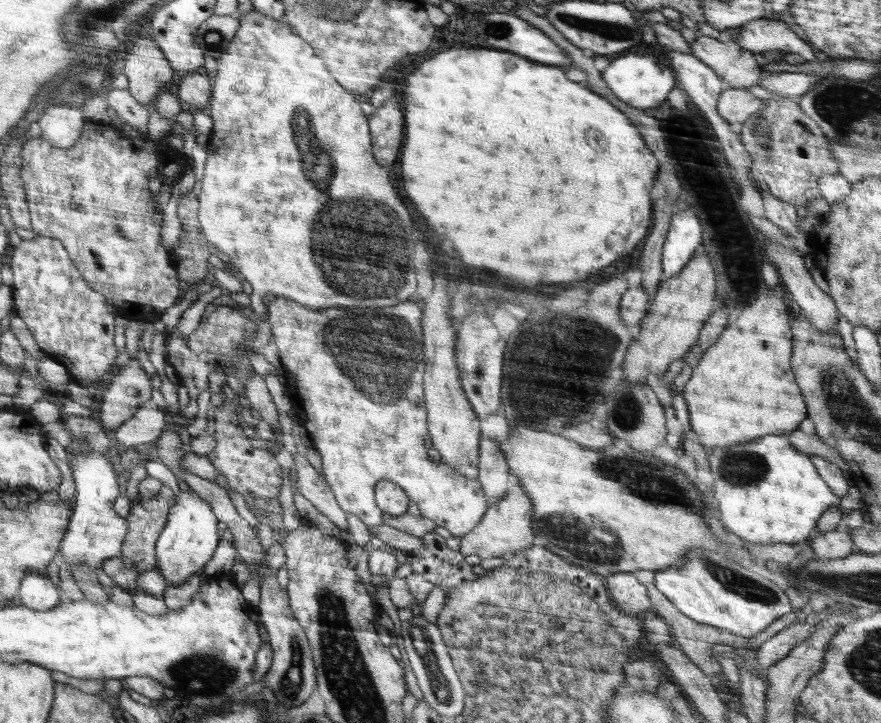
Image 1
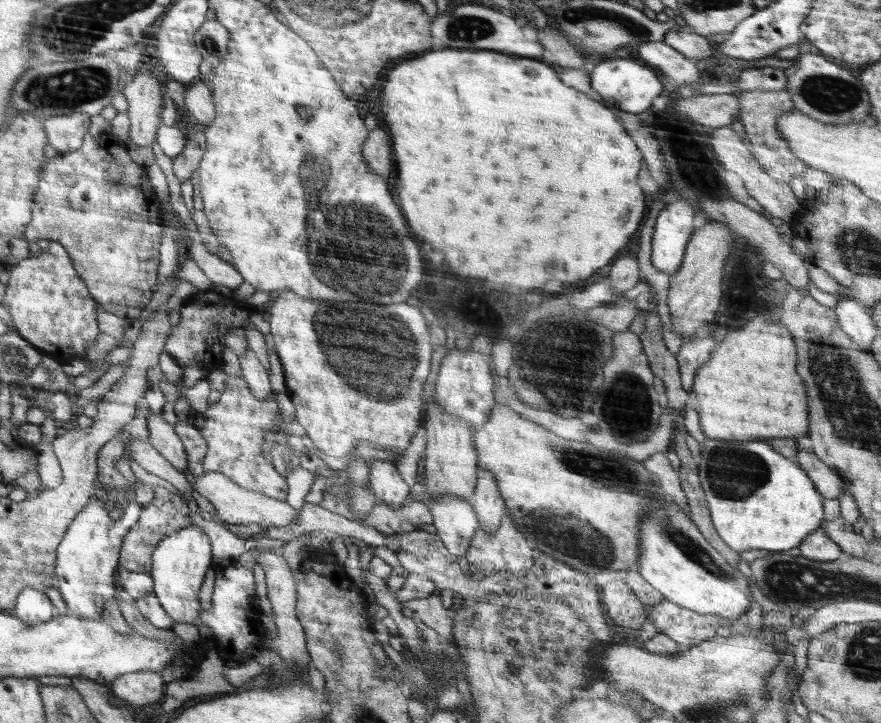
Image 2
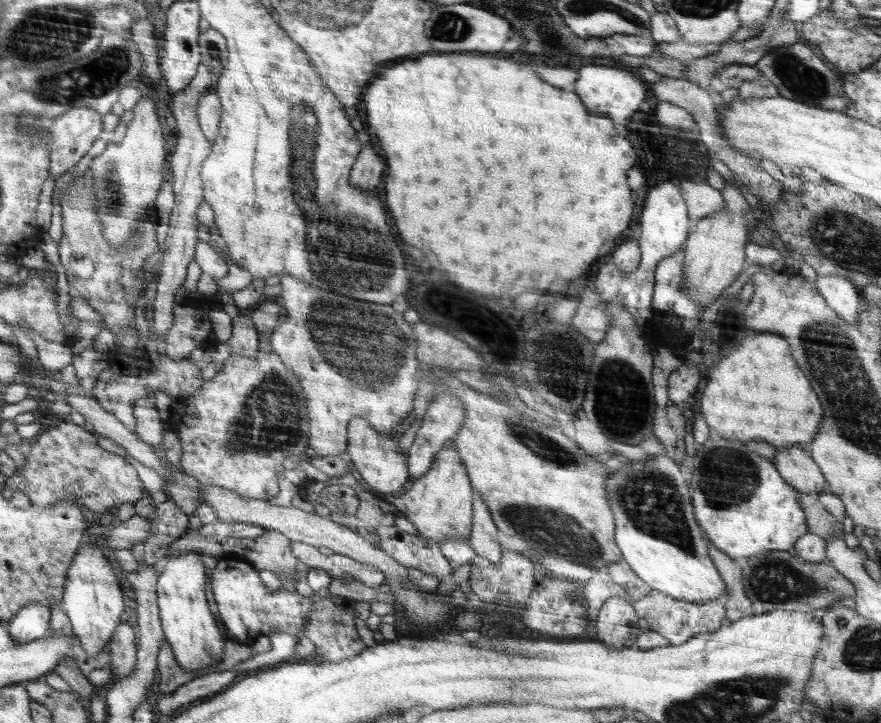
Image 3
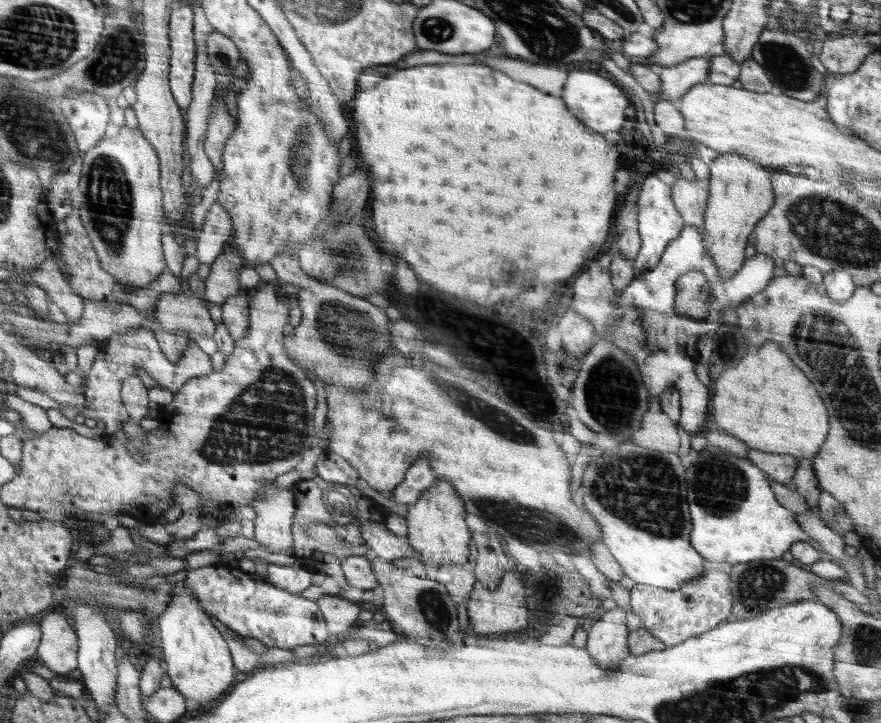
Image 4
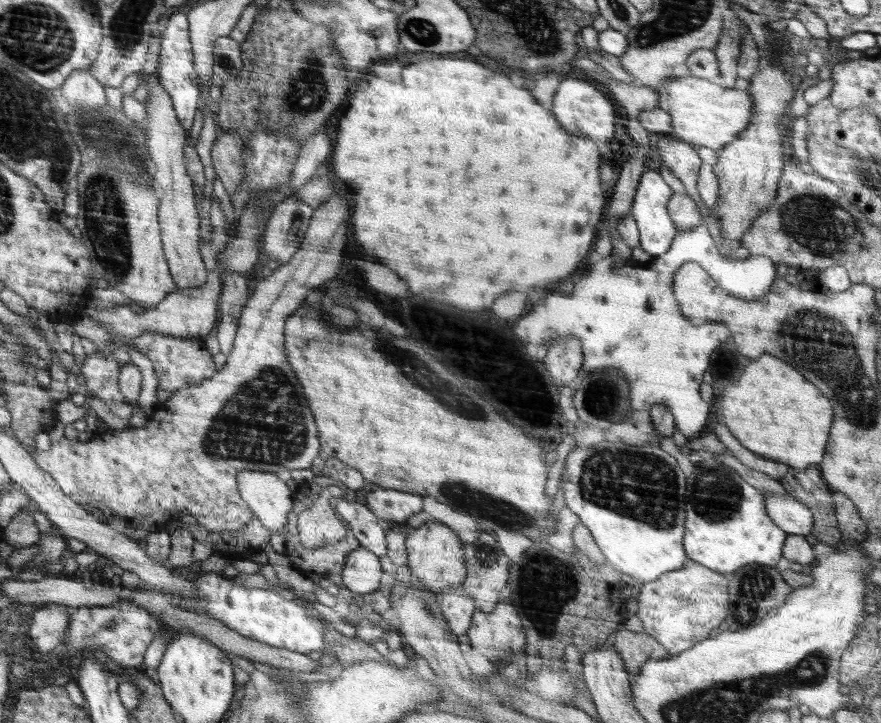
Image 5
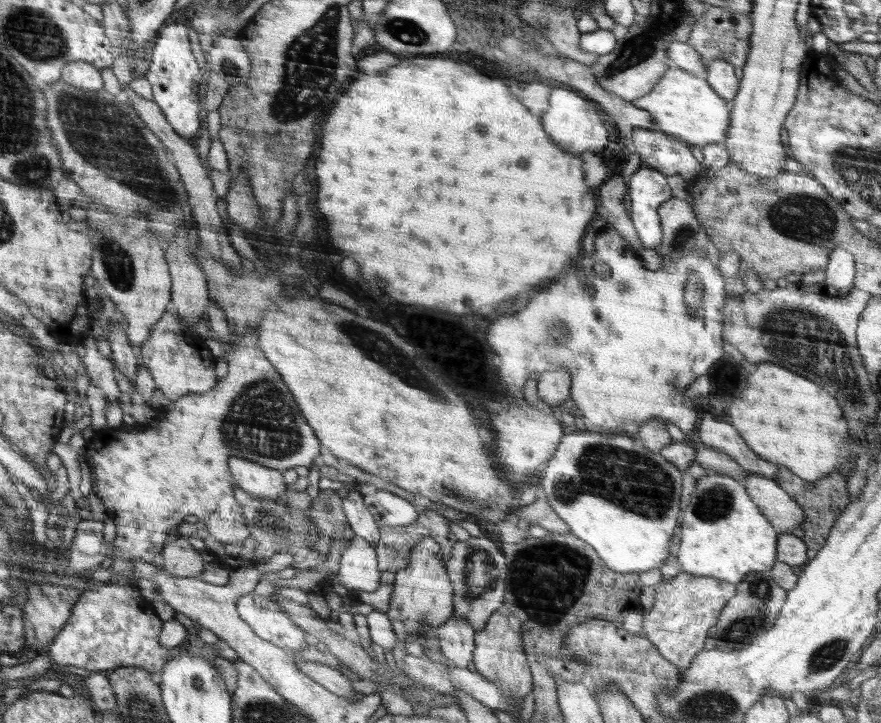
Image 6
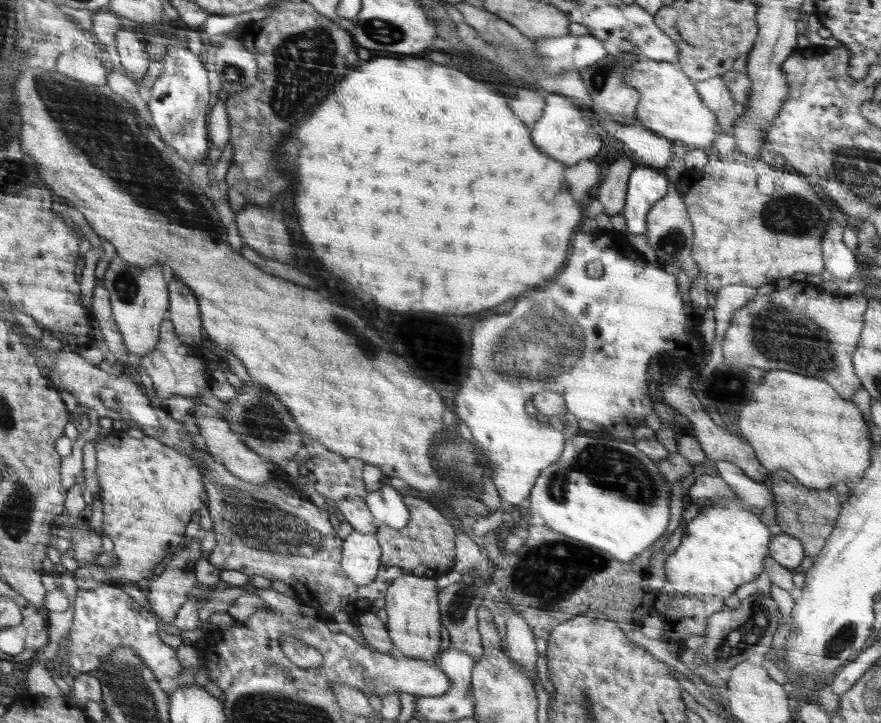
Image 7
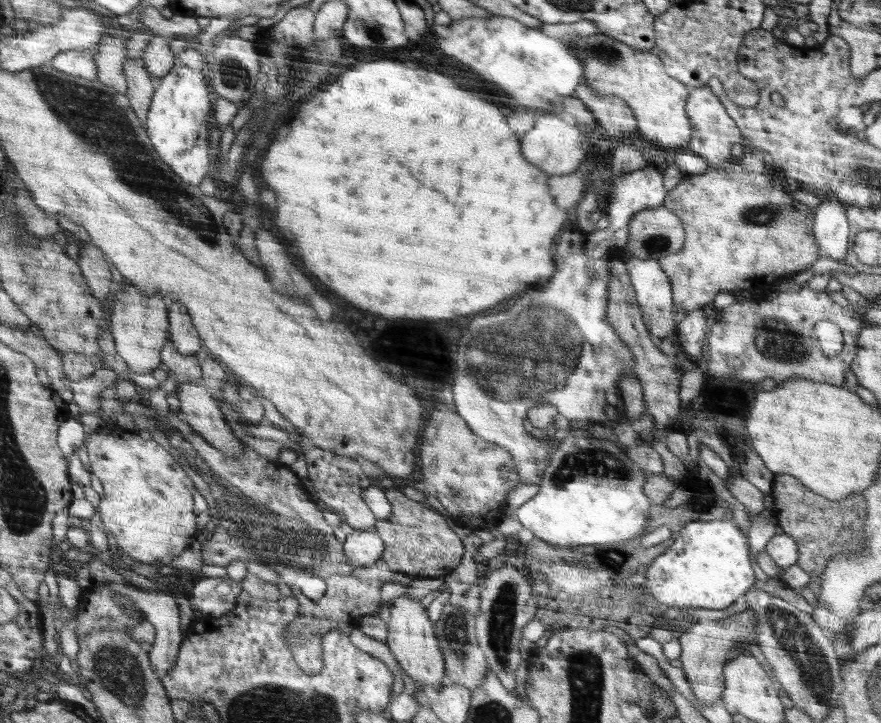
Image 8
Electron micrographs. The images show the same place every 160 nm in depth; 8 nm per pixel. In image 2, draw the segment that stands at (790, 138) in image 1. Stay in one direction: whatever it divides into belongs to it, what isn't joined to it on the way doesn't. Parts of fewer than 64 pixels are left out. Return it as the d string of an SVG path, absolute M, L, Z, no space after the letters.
M754 89L742 91L737 95L739 106L739 118L742 120L746 133L745 141L750 146L756 164L766 172L772 180L780 183L789 183L794 177L804 178L804 172L809 166L800 161L792 154L785 138L779 134L775 122L777 118L789 110L796 109L792 102L790 93L786 89L782 90L760 90Z

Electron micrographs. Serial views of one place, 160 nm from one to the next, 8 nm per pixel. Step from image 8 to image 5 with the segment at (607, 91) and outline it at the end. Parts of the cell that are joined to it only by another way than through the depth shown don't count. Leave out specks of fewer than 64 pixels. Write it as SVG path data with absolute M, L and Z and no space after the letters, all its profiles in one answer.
M697 76L670 77L657 92L657 107L670 115L671 136L691 145L712 148L717 153L749 125L753 111L747 90L726 88L719 82Z

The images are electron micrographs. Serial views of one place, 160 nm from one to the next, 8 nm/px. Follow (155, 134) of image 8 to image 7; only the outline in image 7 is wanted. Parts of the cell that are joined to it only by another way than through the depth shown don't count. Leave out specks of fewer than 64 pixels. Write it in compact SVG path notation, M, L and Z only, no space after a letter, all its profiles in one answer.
M166 43L162 60L163 72L146 93L152 127L188 165L203 164L208 152L208 134L206 134L206 114L210 104L208 72L202 66L200 58L180 43Z

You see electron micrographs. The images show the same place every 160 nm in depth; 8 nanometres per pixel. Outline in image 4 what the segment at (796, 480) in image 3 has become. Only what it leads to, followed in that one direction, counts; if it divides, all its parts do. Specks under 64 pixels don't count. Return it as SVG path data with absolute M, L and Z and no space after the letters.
M748 450L747 459L755 464L760 470L769 474L770 479L788 485L799 460L784 454L768 454L768 452L758 452L758 450Z

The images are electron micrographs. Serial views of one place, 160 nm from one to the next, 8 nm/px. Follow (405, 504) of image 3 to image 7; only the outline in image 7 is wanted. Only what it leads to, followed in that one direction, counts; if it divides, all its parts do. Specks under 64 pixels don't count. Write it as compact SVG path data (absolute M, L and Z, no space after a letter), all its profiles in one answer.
M404 573L387 588L385 610L388 622L385 626L397 655L434 662L440 648L440 628L443 627L437 597L440 590L436 579L409 573Z

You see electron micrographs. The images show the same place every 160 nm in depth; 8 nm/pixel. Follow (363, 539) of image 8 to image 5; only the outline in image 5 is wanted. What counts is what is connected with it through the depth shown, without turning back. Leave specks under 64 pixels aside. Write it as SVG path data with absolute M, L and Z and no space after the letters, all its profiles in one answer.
M360 546L345 556L341 579L353 593L368 595L378 589L382 574L379 556Z

